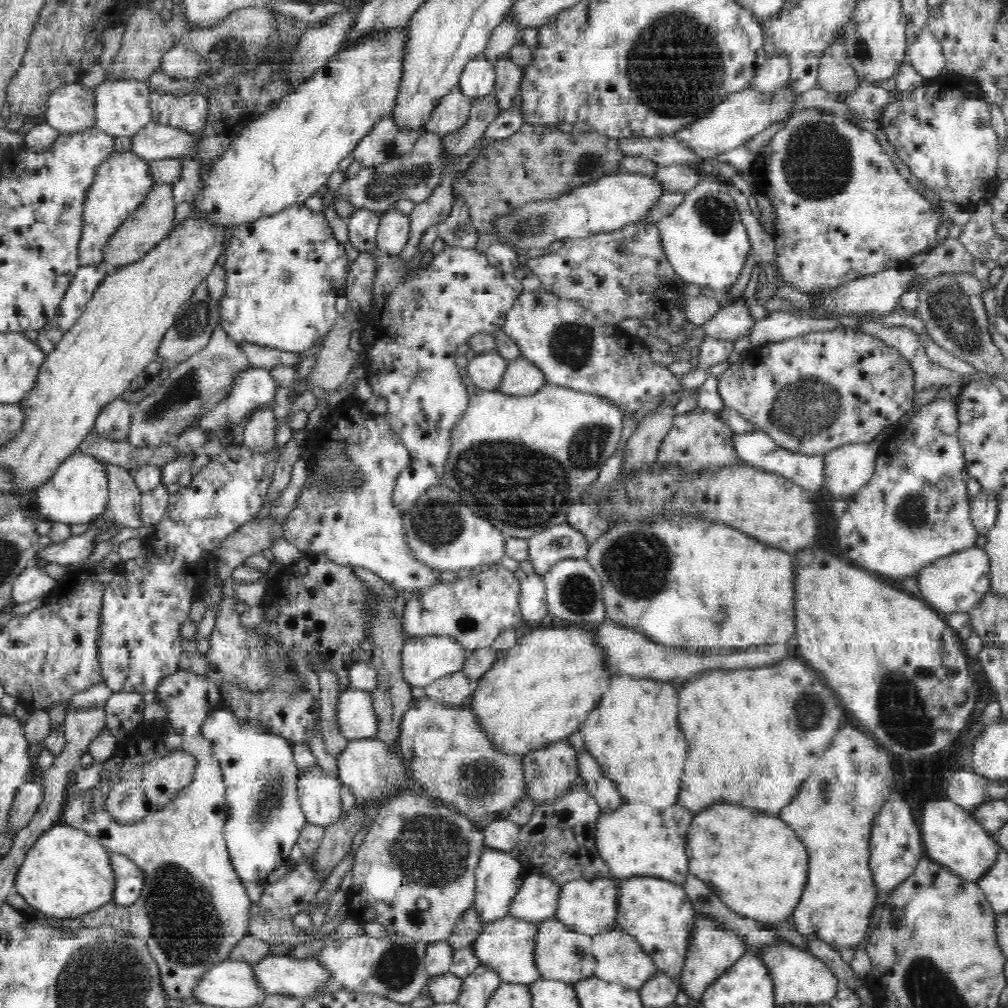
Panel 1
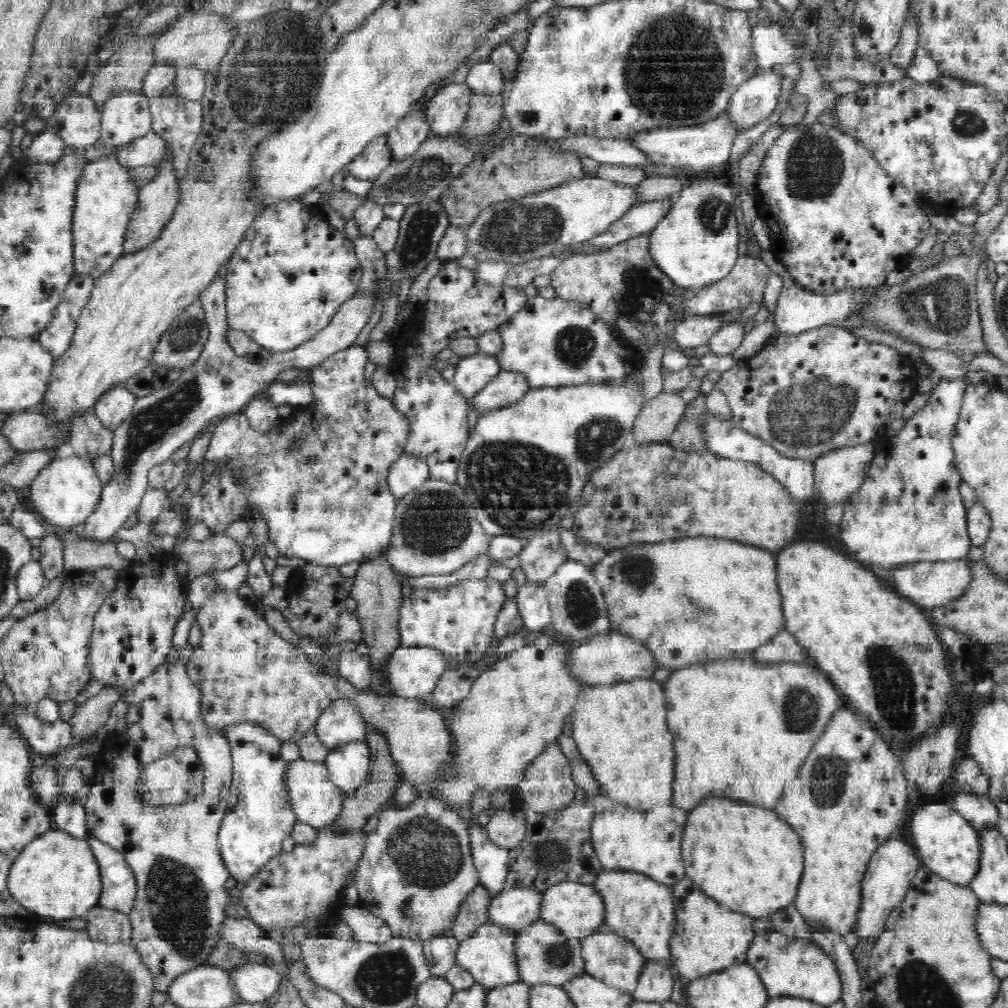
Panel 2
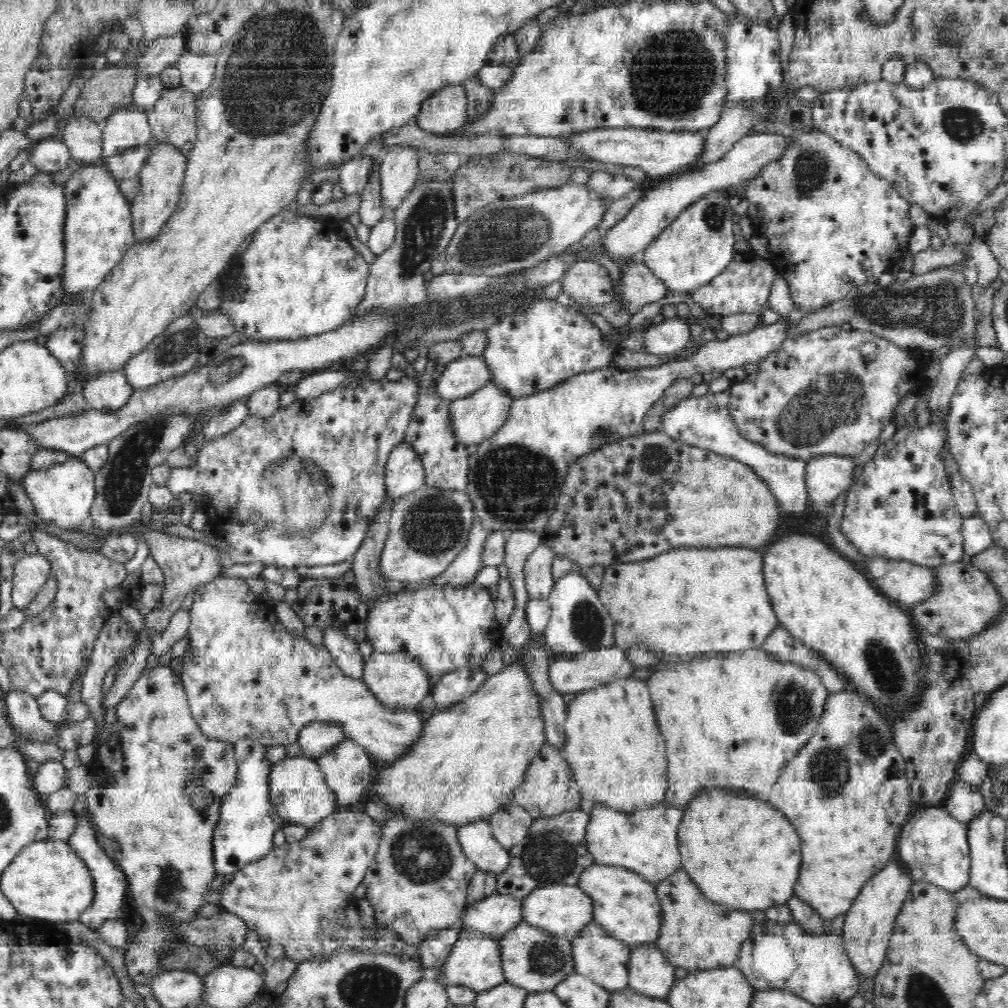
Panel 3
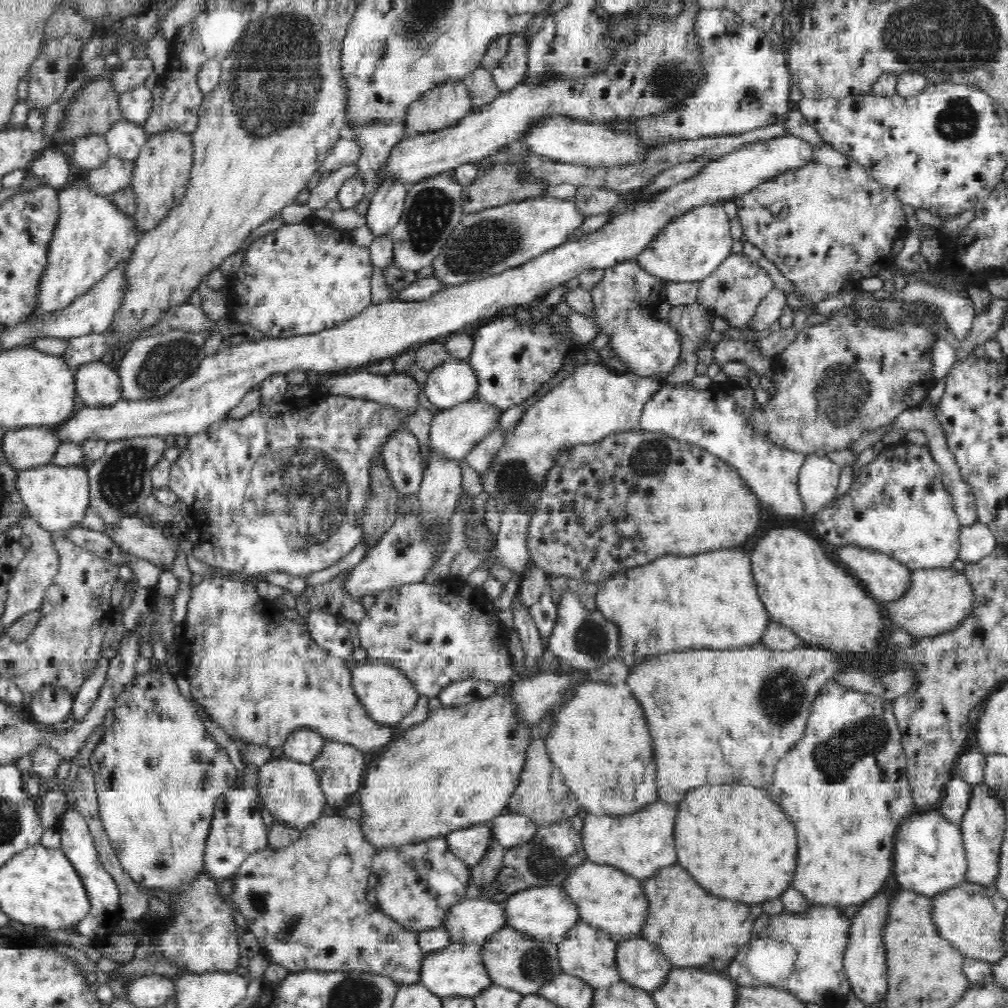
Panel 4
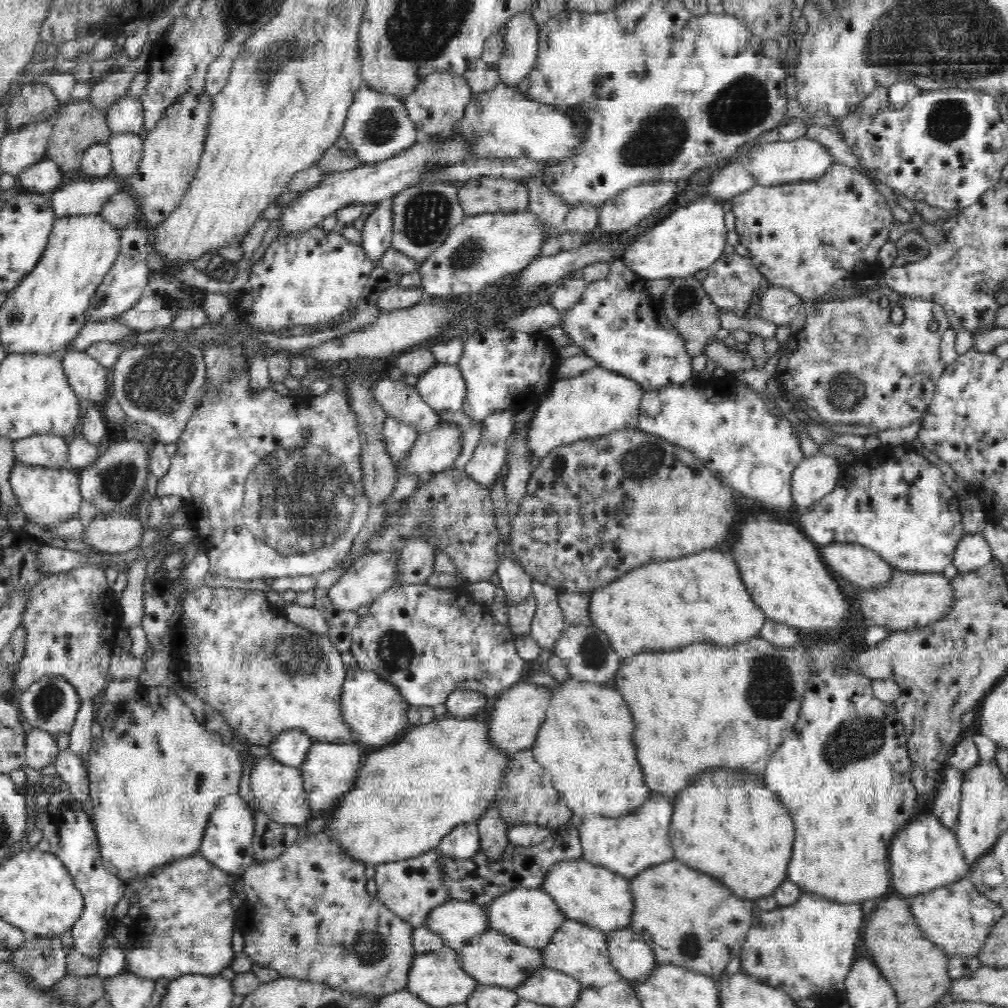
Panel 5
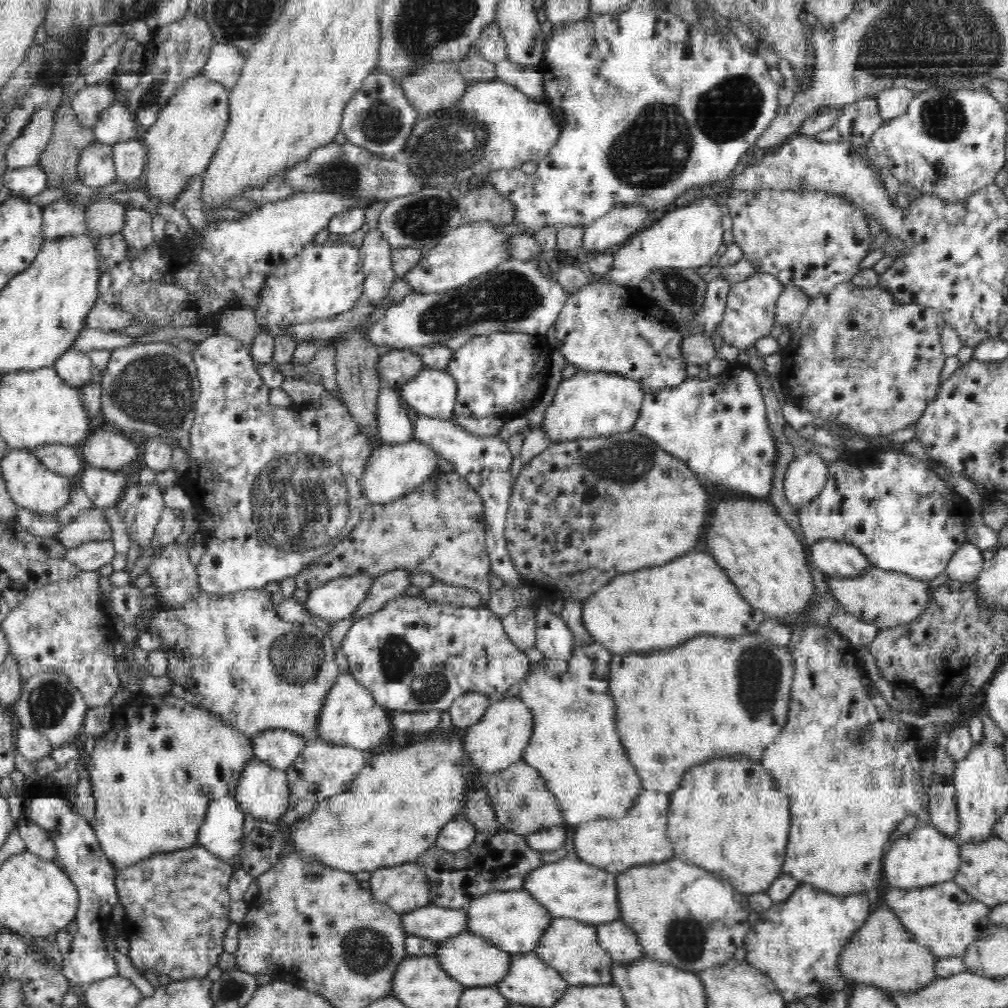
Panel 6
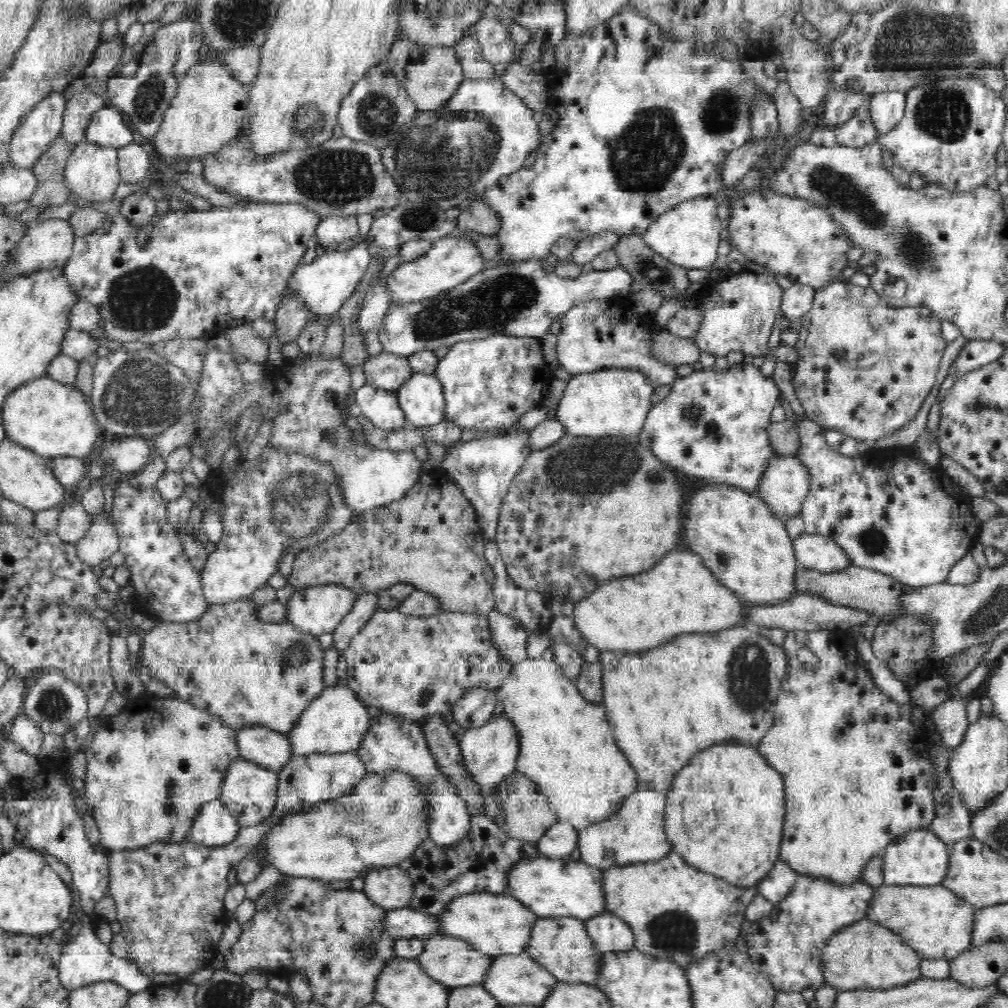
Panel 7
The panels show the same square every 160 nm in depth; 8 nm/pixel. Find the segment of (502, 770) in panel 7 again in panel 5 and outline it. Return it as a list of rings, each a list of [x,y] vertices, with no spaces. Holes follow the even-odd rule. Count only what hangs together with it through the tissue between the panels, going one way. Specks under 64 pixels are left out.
[[[522,680],[500,693],[497,698],[490,700],[487,712],[490,714],[493,744],[508,751],[512,758],[518,751],[534,746],[543,720],[547,717],[547,708],[551,698],[552,690],[550,688],[536,686],[536,684],[524,684],[524,680]]]

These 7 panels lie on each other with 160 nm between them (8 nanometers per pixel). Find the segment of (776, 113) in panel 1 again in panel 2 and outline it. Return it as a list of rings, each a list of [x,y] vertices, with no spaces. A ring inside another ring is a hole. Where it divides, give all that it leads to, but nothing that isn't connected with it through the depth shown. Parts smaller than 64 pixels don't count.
[[[727,109],[718,114],[716,119],[706,123],[697,123],[697,126],[660,128],[626,140],[632,142],[632,145],[642,153],[646,153],[646,157],[650,157],[650,161],[657,166],[684,168],[690,172],[707,171],[713,174],[728,164],[734,138],[740,133],[741,128],[733,123],[733,118]]]

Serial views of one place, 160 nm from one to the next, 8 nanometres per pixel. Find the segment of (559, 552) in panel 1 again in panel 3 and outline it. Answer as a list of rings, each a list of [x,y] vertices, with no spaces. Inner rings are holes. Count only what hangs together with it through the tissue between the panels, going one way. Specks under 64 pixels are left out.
[[[540,544],[524,564],[525,587],[531,602],[546,601],[553,587],[553,550]]]

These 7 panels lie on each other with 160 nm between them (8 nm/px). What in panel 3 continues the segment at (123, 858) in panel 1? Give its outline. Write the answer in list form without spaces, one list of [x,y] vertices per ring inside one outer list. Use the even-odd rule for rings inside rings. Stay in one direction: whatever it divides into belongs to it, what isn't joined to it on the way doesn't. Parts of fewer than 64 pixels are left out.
[[[77,815],[77,825],[74,832],[68,837],[68,843],[78,853],[79,857],[87,863],[91,871],[92,879],[95,880],[95,897],[92,904],[80,915],[79,921],[93,931],[104,924],[104,920],[126,918],[132,909],[127,903],[126,888],[129,885],[127,875],[123,873],[122,867],[115,865],[112,859],[106,855],[104,848],[98,844],[96,833],[92,830],[90,821],[86,817]]]

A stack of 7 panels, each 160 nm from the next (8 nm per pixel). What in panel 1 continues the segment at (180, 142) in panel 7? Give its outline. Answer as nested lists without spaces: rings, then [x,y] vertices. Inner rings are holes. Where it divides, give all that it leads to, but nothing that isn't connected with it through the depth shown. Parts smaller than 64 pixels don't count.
[[[157,184],[139,208],[130,213],[128,218],[109,236],[108,242],[103,247],[102,261],[118,269],[134,265],[168,236],[170,229],[175,224],[174,218],[173,184]]]

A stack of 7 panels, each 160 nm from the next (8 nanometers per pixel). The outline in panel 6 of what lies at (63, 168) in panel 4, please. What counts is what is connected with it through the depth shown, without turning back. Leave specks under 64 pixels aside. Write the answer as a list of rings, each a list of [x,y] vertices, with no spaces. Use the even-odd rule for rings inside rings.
[[[30,166],[24,169],[4,171],[3,190],[7,190],[11,197],[34,197],[46,190],[48,179],[40,166]]]

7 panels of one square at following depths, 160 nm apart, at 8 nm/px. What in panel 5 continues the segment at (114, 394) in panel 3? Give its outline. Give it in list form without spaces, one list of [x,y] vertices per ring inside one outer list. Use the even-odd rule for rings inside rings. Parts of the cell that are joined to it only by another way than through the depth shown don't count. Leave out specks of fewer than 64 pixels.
[[[76,349],[61,353],[63,370],[67,375],[69,385],[74,389],[80,401],[103,402],[108,392],[106,370],[95,358],[85,351]]]

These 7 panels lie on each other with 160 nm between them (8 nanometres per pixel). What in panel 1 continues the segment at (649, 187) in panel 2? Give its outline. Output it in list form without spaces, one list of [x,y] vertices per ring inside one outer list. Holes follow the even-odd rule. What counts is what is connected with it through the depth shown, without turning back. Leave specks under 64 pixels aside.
[[[675,163],[660,166],[656,169],[654,177],[663,184],[665,192],[688,193],[694,186],[701,182],[700,173],[694,165]]]

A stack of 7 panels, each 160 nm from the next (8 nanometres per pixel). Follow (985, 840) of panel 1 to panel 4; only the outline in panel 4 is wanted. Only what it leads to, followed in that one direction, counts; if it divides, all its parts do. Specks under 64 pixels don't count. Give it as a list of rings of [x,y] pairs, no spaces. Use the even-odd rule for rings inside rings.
[[[937,808],[916,812],[906,819],[897,830],[893,845],[894,879],[900,883],[900,889],[914,891],[916,894],[934,897],[938,893],[955,889],[966,881],[967,854],[963,845],[961,828],[940,814]]]

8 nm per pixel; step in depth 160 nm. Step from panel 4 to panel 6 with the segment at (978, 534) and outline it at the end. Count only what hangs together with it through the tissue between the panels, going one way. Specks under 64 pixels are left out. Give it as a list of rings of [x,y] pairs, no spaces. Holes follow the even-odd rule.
[[[966,542],[951,556],[944,573],[950,580],[971,582],[976,580],[985,561],[983,551]]]

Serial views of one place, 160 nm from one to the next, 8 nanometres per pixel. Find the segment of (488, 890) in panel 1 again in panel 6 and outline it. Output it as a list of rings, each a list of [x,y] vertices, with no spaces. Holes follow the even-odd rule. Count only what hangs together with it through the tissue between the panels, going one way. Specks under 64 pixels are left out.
[[[460,814],[456,816],[456,822],[448,821],[444,830],[440,829],[435,846],[456,853],[470,846],[475,841],[476,833],[476,827]]]

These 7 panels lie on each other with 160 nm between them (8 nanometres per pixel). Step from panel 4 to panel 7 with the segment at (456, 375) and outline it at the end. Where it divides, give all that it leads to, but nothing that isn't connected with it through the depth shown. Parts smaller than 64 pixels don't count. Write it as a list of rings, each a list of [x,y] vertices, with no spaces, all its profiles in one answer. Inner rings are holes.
[[[412,373],[395,393],[405,419],[414,427],[431,427],[445,420],[447,398],[434,373]]]

